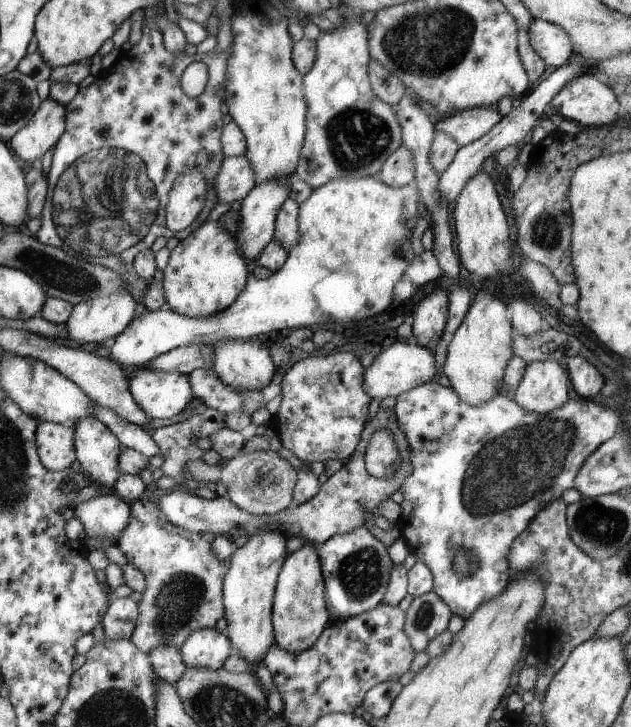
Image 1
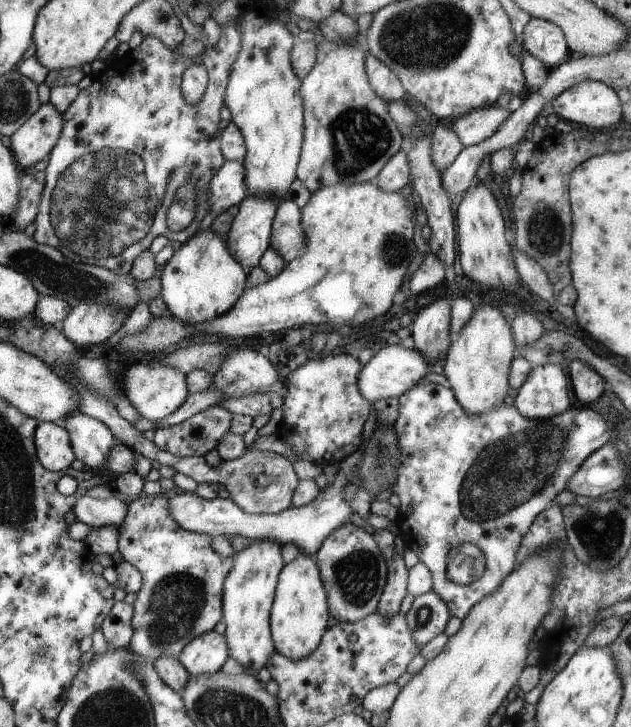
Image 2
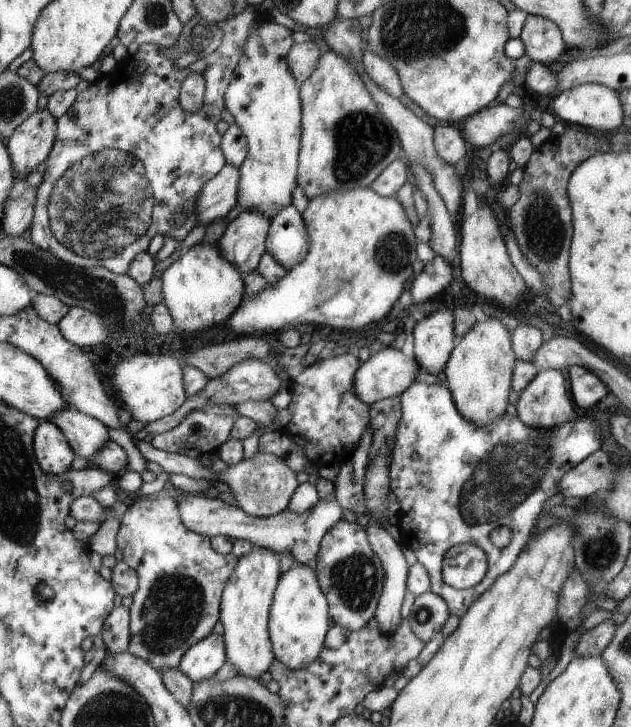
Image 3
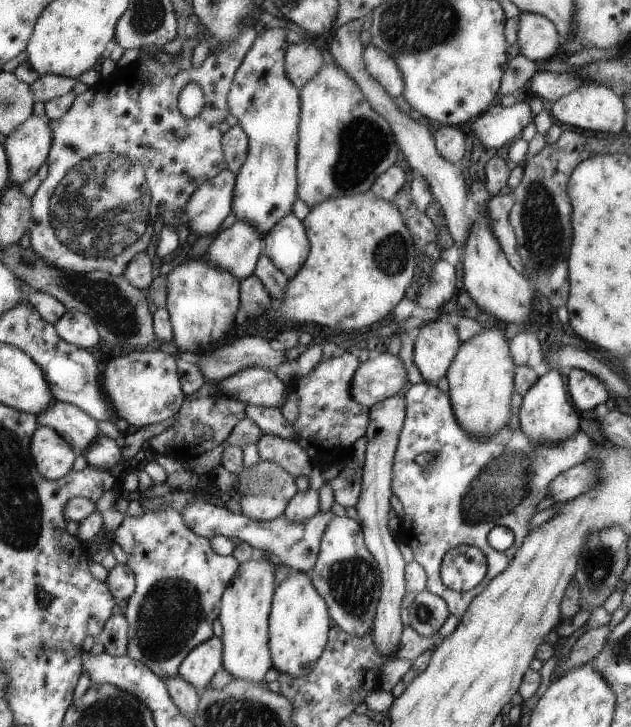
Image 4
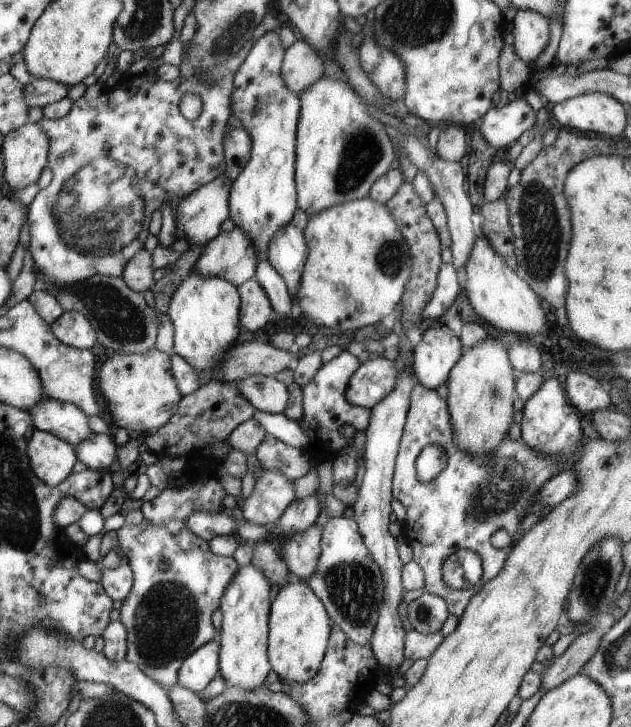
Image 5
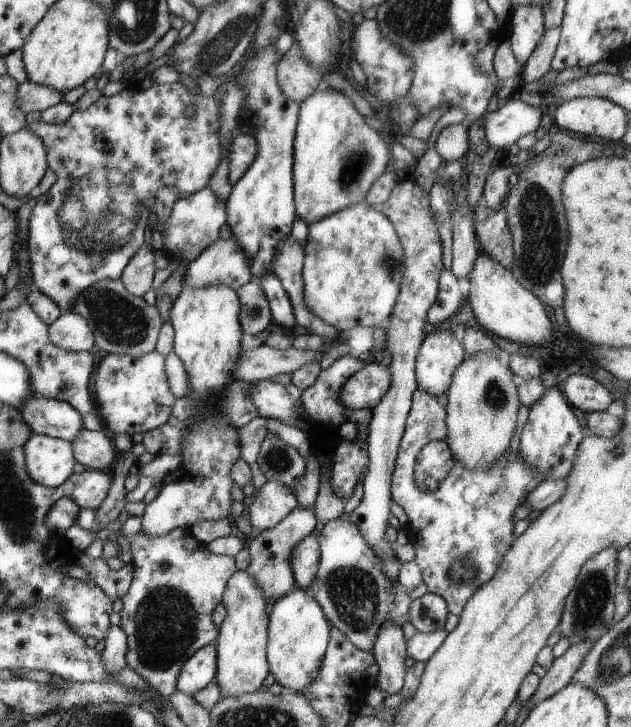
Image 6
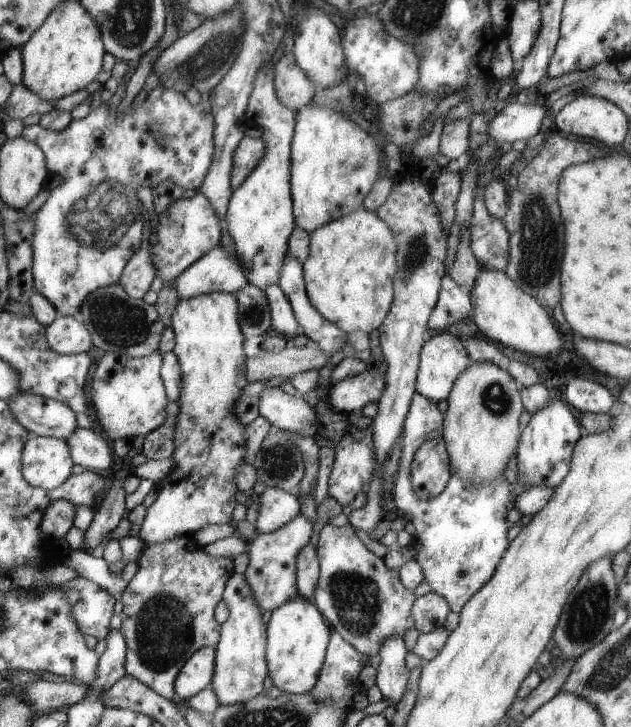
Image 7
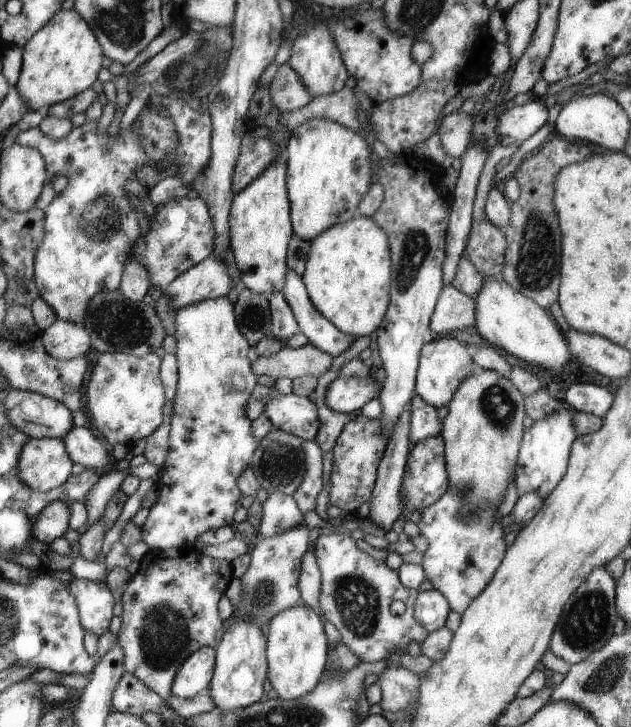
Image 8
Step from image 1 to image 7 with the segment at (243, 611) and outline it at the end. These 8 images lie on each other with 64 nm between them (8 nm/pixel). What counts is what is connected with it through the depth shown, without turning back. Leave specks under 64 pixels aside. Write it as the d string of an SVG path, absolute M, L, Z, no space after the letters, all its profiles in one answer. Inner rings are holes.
M233 573L225 586L224 599L229 604L230 616L221 624L221 640L216 645L216 670L211 685L220 704L235 705L248 702L262 692L269 667L266 666L266 626L262 624L262 608L243 574Z

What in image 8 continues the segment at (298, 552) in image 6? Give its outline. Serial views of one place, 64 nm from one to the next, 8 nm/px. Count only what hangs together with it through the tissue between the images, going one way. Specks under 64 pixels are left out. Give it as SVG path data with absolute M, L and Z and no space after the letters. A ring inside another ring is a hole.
M312 548L306 551L301 562L300 589L301 604L313 608L316 612L320 612L321 569Z

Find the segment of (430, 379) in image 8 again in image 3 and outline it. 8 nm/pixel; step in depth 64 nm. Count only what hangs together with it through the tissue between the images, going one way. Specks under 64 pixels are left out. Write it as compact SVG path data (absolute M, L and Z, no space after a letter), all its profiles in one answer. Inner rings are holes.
M438 310L422 321L417 322L413 331L413 350L415 360L420 364L422 370L426 370L426 372L436 376L438 372L445 370L450 355L454 350L455 324L452 324L454 321L450 310Z

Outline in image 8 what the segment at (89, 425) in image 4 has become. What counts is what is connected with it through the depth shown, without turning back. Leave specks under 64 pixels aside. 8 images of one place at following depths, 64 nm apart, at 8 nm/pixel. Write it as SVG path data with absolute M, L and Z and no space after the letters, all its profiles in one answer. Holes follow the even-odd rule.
M10 388L3 401L12 424L29 437L60 437L73 425L71 410L56 399Z

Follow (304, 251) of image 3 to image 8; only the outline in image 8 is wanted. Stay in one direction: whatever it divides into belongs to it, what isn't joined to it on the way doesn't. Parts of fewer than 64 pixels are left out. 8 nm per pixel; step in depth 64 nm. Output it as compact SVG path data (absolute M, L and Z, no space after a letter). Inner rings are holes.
M291 269L285 280L285 287L281 290L286 297L295 319L310 343L322 352L333 357L348 350L357 337L343 333L328 320L310 300L303 277L299 277Z

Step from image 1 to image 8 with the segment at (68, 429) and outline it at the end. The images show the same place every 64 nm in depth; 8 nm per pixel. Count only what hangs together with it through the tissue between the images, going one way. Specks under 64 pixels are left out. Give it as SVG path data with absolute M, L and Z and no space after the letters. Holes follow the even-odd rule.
M30 437L17 464L20 480L45 493L64 484L72 475L73 460L60 437Z

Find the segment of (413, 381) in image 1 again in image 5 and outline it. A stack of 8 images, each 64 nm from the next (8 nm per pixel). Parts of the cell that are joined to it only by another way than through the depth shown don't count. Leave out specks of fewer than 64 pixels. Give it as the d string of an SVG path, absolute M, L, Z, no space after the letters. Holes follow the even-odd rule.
M384 356L375 360L367 360L350 377L345 396L348 402L351 402L354 406L371 409L377 403L380 403L385 396L388 396L393 388L396 387L398 374L400 374L400 370L396 366L396 361L386 360Z

